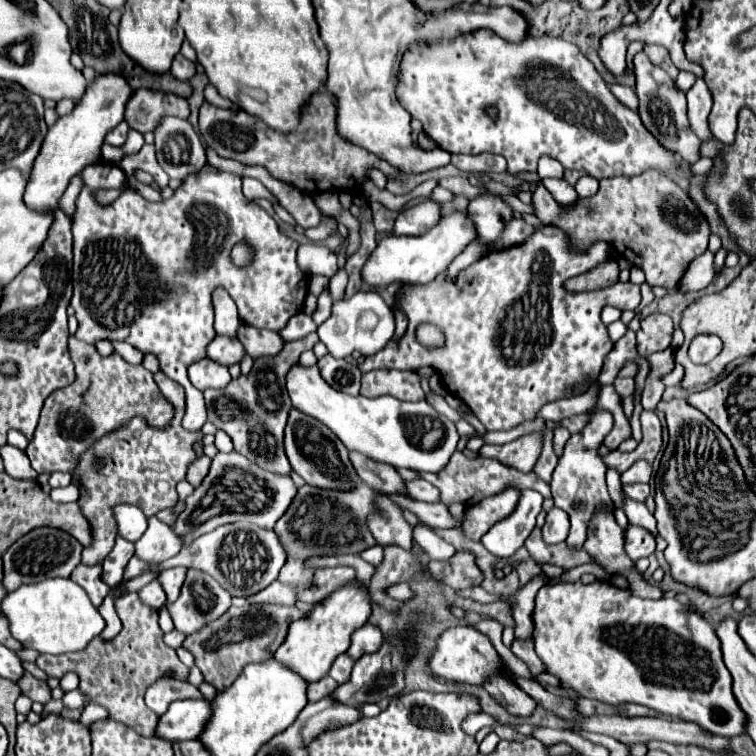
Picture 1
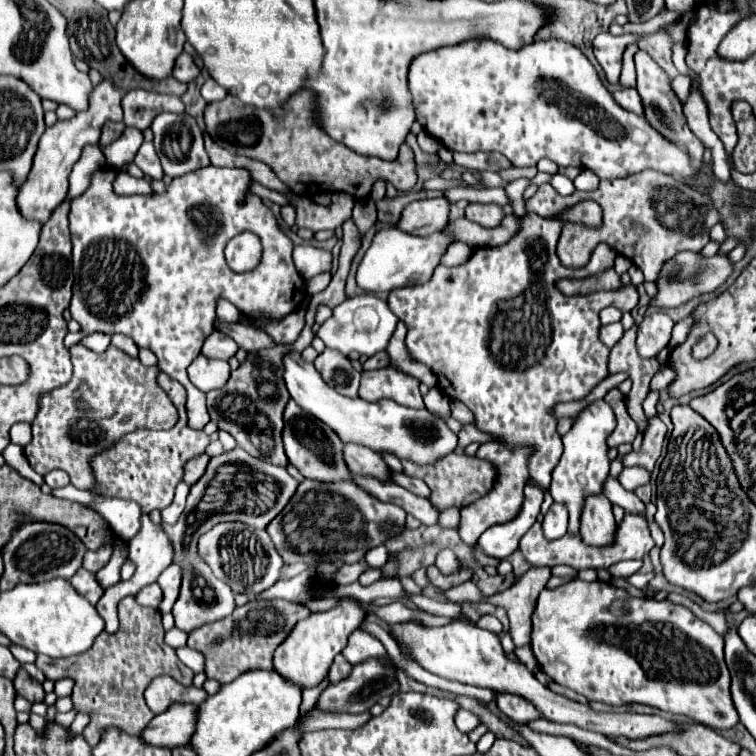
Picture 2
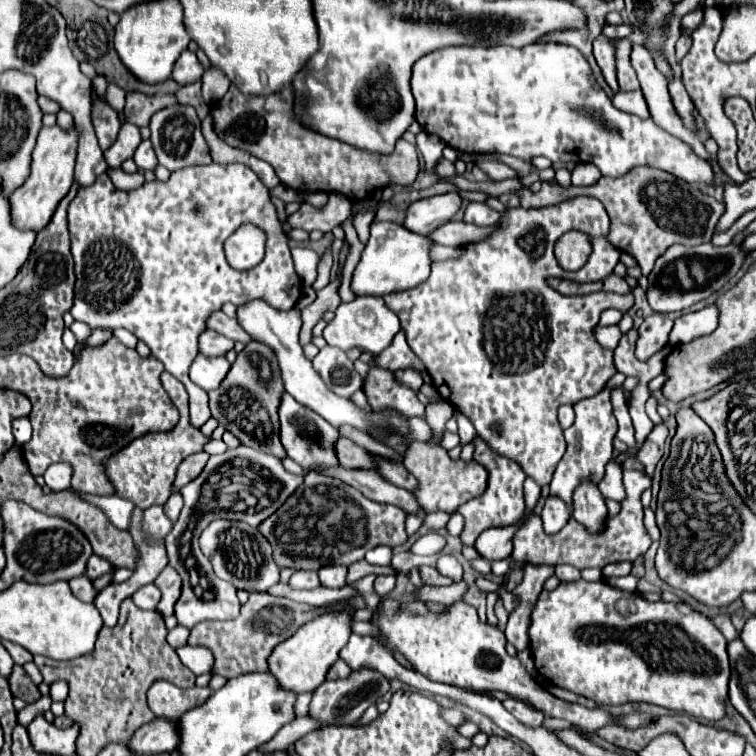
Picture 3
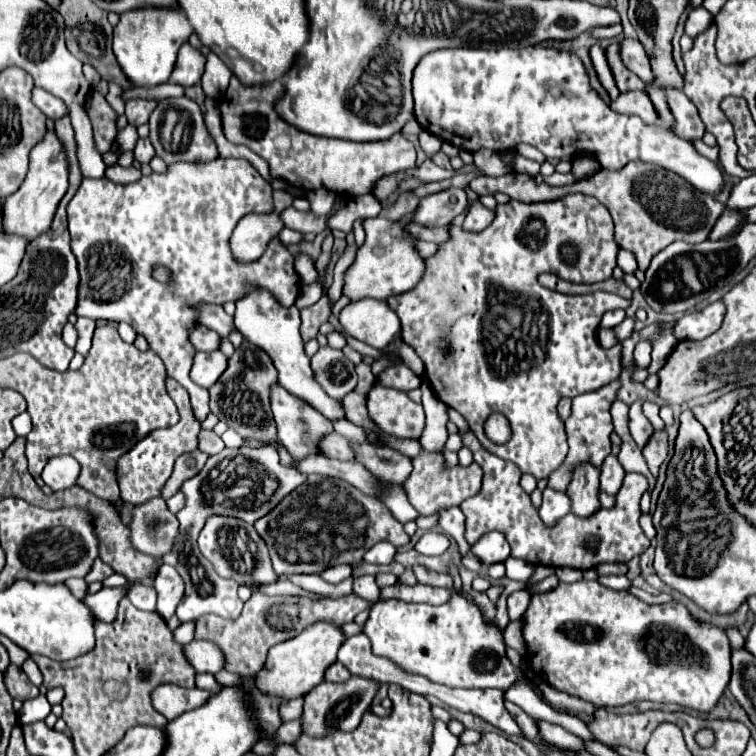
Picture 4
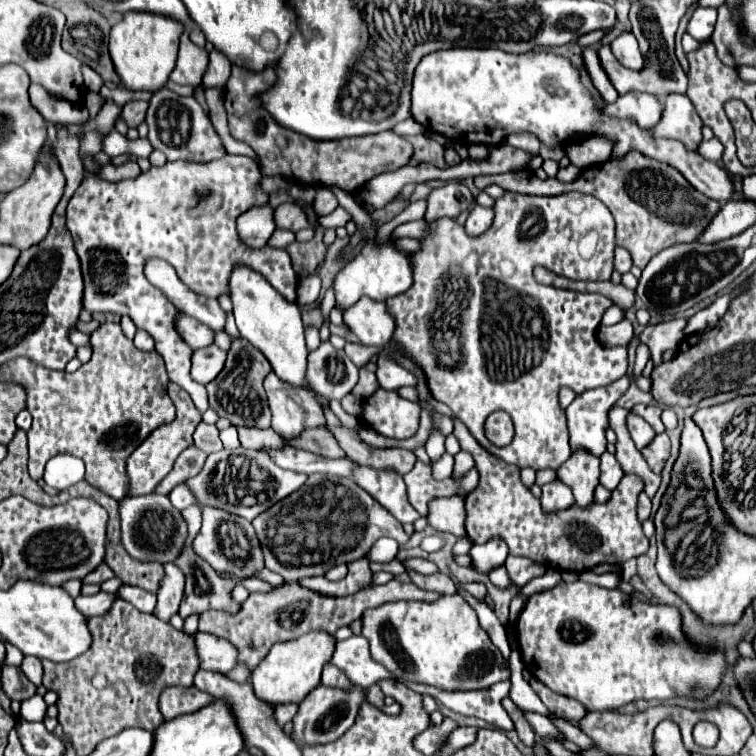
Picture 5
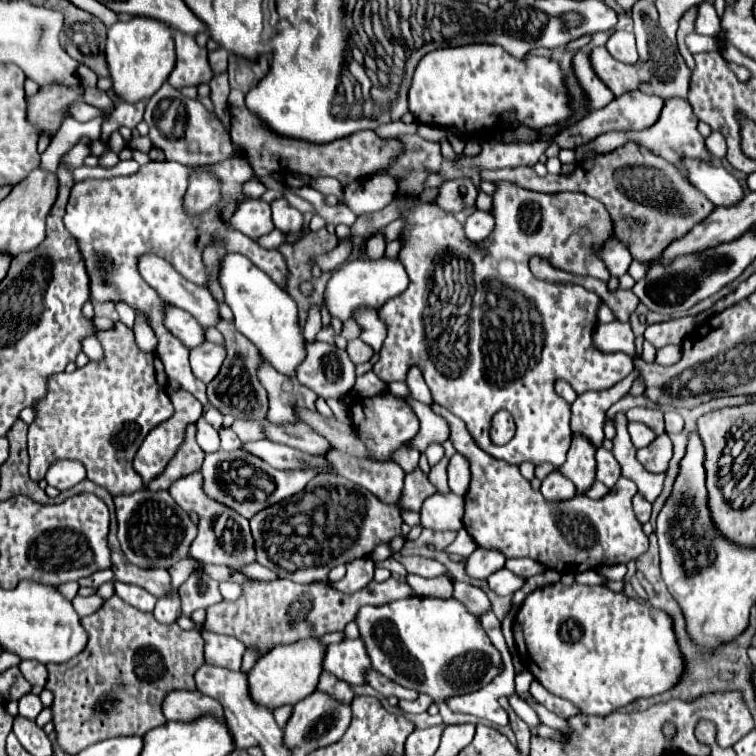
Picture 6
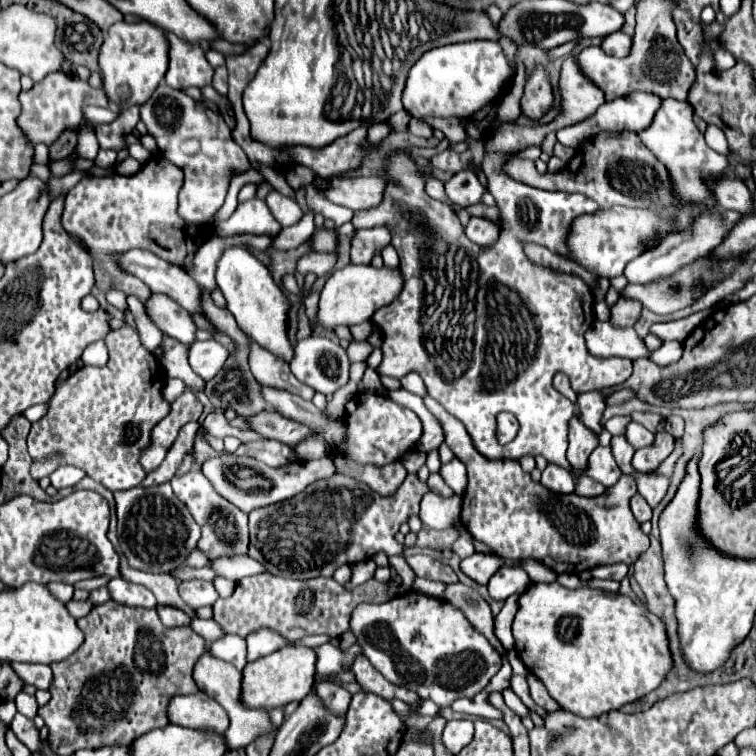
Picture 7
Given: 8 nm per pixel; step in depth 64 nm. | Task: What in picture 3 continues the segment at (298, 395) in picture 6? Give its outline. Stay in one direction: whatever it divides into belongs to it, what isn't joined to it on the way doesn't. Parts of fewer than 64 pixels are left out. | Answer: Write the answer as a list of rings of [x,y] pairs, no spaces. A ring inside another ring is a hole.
[[[284,394],[282,396],[282,404],[280,404],[280,440],[286,448],[286,454],[304,468],[304,472],[318,472],[320,468],[336,468],[340,466],[340,462],[334,464],[336,458],[336,442],[340,440],[340,434],[336,428],[332,428],[330,424],[326,424],[324,418],[316,416],[316,412],[304,408],[302,404],[298,404],[296,400],[292,400],[292,396]]]

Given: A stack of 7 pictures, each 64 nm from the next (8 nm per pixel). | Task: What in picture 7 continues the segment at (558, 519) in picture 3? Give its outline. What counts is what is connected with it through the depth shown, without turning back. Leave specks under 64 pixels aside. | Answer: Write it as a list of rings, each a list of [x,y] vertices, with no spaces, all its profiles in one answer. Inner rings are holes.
[[[548,464],[548,468],[542,472],[540,484],[544,484],[544,488],[548,488],[550,492],[556,492],[556,494],[572,494],[576,480],[564,468],[560,468],[556,464]]]

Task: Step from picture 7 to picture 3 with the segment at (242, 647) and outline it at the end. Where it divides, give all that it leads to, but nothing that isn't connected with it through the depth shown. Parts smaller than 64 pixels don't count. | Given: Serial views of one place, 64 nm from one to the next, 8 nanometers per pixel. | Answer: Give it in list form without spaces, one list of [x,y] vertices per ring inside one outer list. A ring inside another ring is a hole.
[[[182,646],[176,650],[176,654],[180,656],[180,660],[194,672],[194,674],[204,674],[204,672],[210,672],[212,670],[212,662],[214,662],[214,656],[208,648],[202,648],[202,646]]]

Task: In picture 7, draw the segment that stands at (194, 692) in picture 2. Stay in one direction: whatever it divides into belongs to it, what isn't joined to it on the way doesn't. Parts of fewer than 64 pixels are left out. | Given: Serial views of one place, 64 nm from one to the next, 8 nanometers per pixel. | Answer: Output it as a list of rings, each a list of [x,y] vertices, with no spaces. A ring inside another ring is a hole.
[[[204,692],[172,696],[168,704],[168,720],[184,728],[214,730],[220,734],[224,734],[228,728],[228,714]]]

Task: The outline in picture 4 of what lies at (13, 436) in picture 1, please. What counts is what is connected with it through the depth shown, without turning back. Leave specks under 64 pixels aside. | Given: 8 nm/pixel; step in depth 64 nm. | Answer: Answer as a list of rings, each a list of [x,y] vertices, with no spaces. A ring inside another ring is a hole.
[[[22,412],[22,414],[18,414],[16,418],[14,418],[14,432],[18,434],[18,436],[22,436],[22,438],[26,438],[28,436],[28,432],[32,430],[32,422],[30,416],[26,414],[26,412]]]

